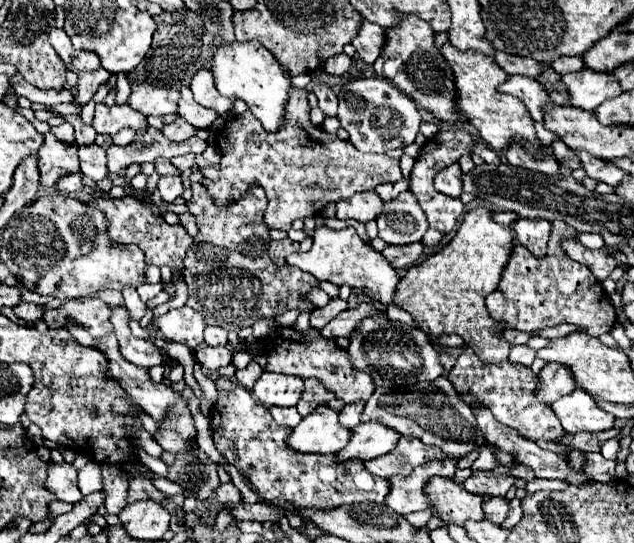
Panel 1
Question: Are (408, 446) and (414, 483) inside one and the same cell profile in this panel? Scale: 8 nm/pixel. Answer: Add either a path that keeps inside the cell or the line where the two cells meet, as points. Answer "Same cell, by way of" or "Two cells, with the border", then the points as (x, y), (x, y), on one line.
Two cells, with the border (389, 480), (395, 475), (408, 477), (421, 465), (436, 458), (442, 458)

